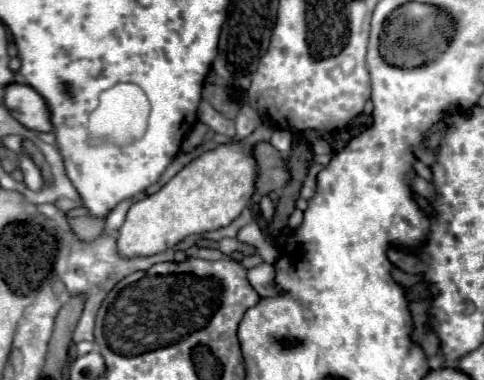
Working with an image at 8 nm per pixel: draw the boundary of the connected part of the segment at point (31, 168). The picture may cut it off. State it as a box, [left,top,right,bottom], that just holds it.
[20,156,42,192]

